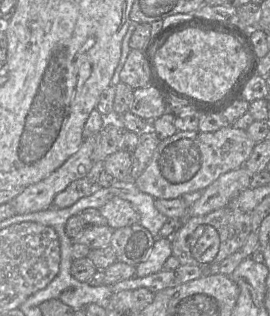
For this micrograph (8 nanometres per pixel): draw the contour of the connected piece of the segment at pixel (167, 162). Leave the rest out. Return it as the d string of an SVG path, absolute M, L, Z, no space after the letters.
M234 125L215 132L177 131L160 141L150 163L135 180L135 185L155 199L182 198L187 193L204 191L221 175L243 167L254 146L247 131Z

